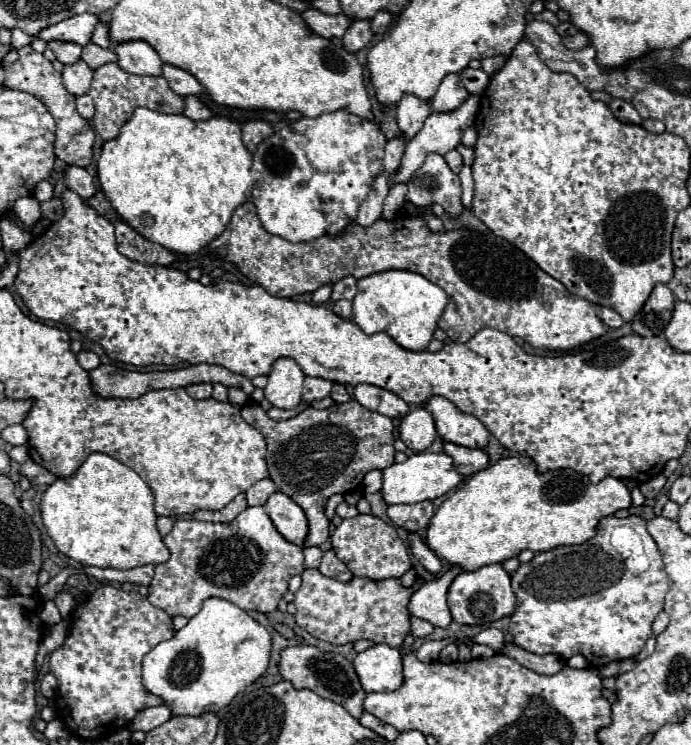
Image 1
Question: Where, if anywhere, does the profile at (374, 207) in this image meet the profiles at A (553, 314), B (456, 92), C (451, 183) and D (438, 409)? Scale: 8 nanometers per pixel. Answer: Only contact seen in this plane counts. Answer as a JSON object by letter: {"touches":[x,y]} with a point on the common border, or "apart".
{"A":{"touches":[366,226]},"B":"apart","C":"apart","D":"apart"}

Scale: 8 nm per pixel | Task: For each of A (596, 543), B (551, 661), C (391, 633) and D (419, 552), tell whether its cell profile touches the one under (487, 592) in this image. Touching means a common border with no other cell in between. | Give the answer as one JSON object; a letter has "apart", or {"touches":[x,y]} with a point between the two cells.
{"A":{"touches":[514,595]},"B":"apart","C":"apart","D":"apart"}

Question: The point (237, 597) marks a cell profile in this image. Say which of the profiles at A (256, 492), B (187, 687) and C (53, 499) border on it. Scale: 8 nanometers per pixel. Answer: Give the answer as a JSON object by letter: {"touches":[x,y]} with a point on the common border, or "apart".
{"A":{"touches":[255,505]},"B":{"touches":[224,599]},"C":{"touches":[168,551]}}

